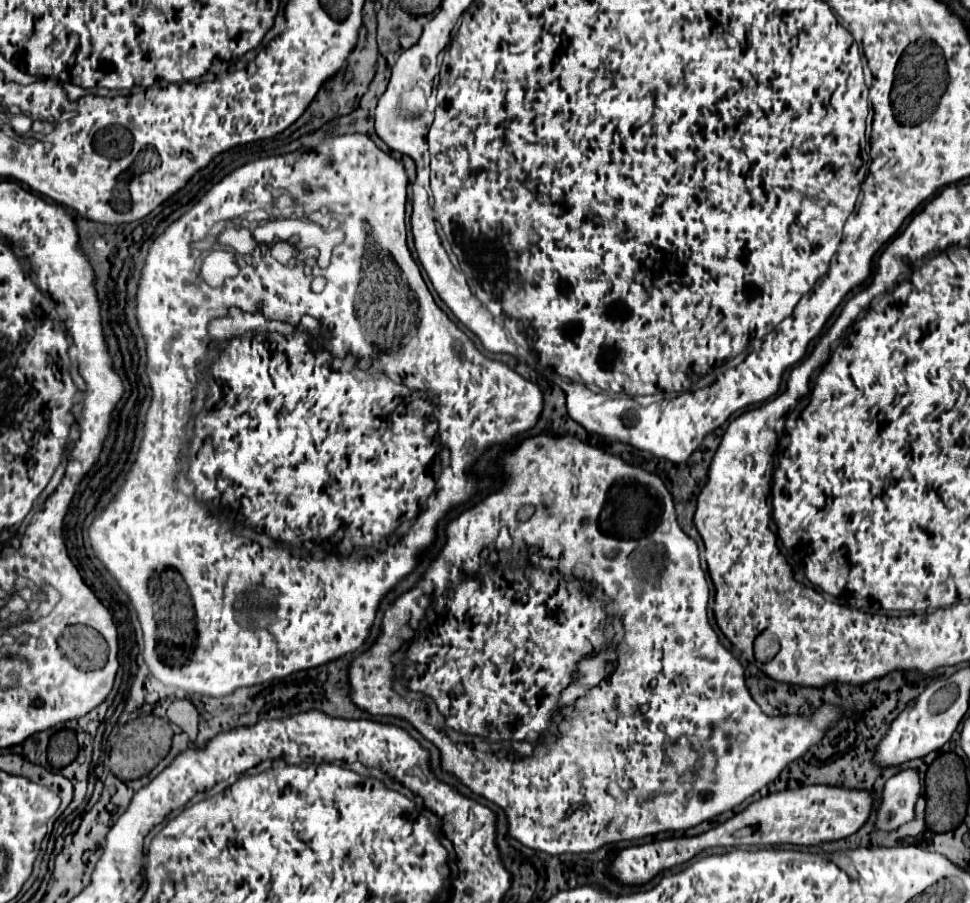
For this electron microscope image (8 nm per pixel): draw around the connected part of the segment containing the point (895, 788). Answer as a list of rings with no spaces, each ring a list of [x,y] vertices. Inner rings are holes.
[[[900,770],[898,774],[894,774],[882,788],[880,806],[876,808],[874,830],[892,832],[892,830],[898,830],[902,824],[910,822],[914,818],[914,806],[920,796],[920,788],[922,786],[920,786],[920,778],[918,778],[918,770]]]

